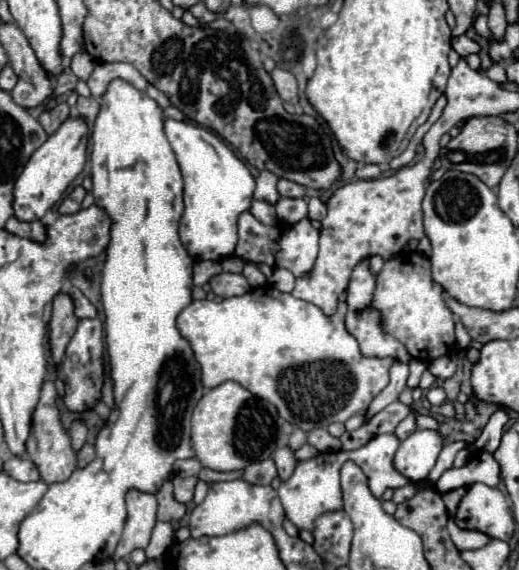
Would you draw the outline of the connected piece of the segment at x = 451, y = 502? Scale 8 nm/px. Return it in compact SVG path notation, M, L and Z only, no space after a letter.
M459 488L459 490L449 492L447 496L443 496L443 498L445 498L445 506L447 506L447 510L449 510L451 516L455 514L455 508L459 506L459 500L463 498L463 494L465 494L465 488Z

